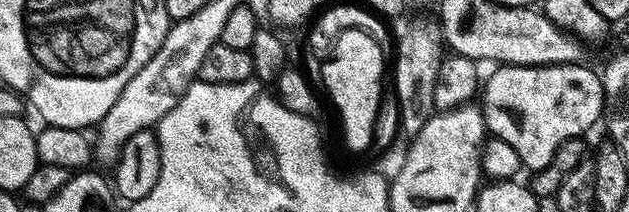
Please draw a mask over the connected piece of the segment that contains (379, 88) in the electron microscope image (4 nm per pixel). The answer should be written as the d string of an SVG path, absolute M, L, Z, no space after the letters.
M345 29L345 33L335 38L335 44L322 60L323 87L339 114L343 139L351 151L363 151L372 146L374 123L377 121L385 78L383 62L385 56L381 45L377 45L377 41L373 41L373 37L361 29Z

